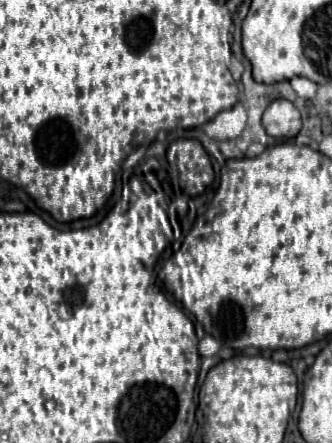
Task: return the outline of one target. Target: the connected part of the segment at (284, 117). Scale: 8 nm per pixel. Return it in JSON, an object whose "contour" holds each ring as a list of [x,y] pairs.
{"contour":[[[276,99],[264,111],[262,123],[268,135],[294,139],[300,131],[300,111],[294,107],[292,101]]]}

